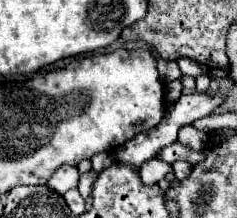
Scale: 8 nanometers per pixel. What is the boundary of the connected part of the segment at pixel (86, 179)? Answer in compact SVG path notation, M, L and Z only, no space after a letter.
M90 170L90 172L86 172L86 174L82 174L80 176L80 182L78 182L78 192L82 194L82 198L88 198L90 194L92 194L92 184L94 184L94 180L96 180L96 172L94 170Z

